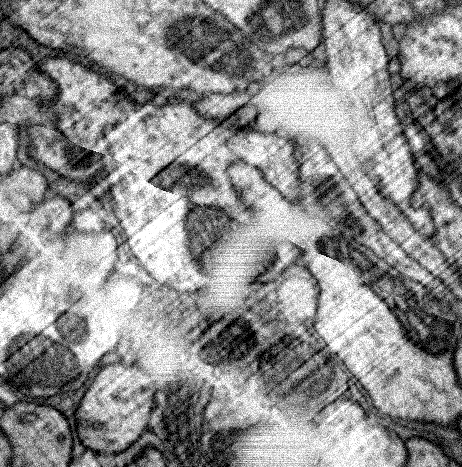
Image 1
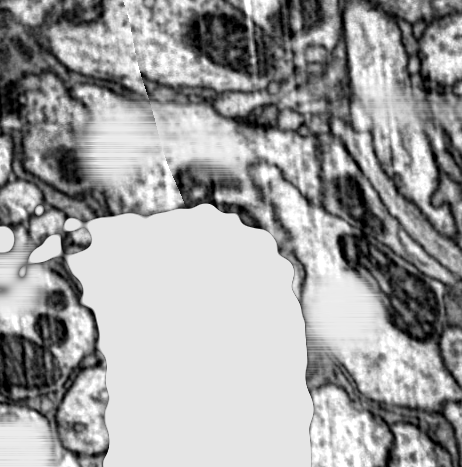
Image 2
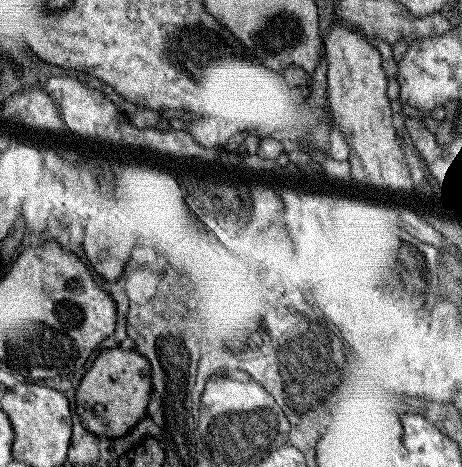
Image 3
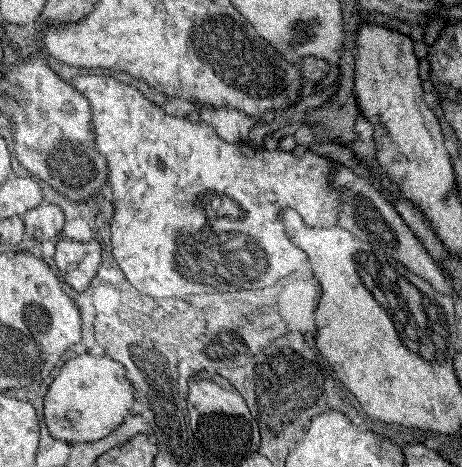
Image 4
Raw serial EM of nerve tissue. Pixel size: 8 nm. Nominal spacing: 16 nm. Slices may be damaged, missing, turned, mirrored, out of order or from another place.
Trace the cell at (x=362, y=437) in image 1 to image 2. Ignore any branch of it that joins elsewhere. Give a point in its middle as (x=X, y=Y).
(x=334, y=449)

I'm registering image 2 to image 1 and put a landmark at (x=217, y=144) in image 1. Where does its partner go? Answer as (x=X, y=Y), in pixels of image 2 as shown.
(x=237, y=143)

